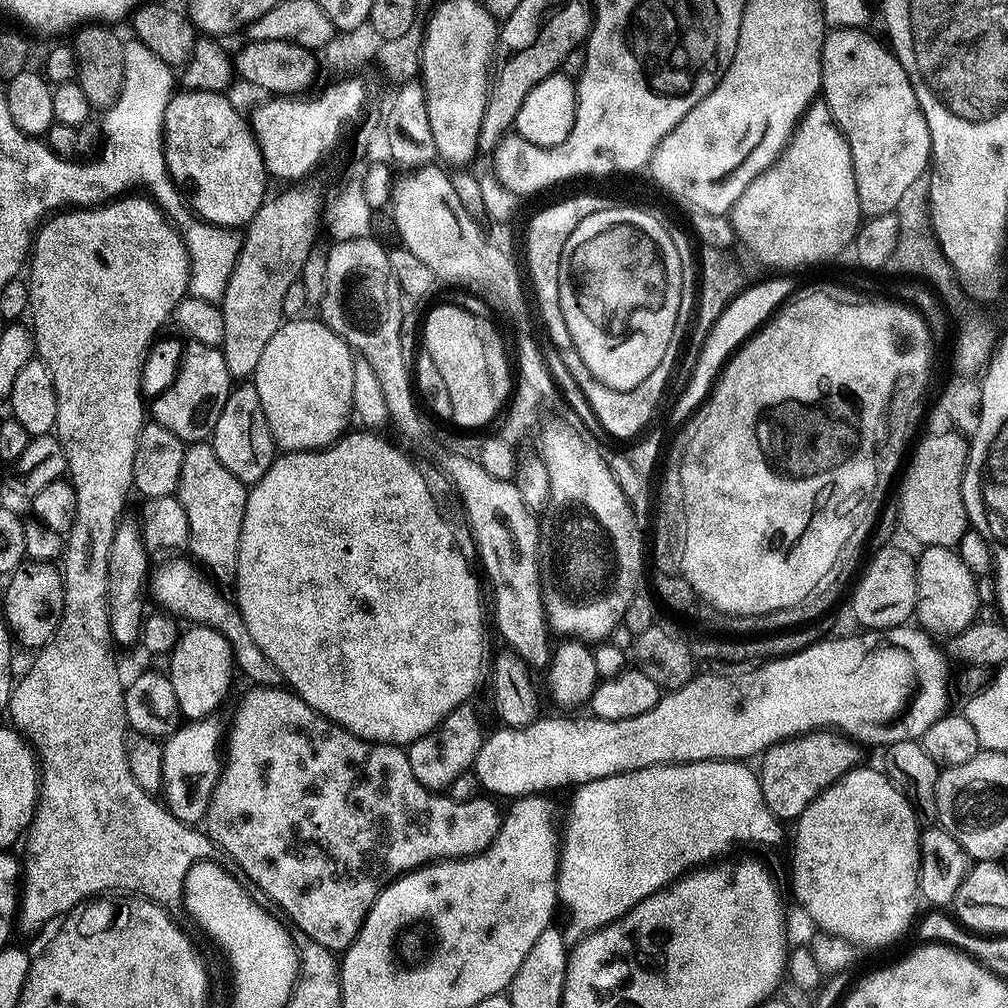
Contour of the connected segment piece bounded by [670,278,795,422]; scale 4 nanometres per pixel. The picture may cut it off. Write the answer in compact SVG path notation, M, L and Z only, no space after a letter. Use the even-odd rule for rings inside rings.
M772 278L764 281L751 283L739 292L737 297L725 307L712 329L708 330L705 340L698 348L697 354L699 354L688 384L670 414L672 421L684 421L703 405L711 393L715 380L736 349L762 328L765 322L795 293L793 282L786 278Z

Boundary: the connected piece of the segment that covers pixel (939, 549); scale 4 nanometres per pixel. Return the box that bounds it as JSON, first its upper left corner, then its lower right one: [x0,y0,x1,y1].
[915,546,982,638]

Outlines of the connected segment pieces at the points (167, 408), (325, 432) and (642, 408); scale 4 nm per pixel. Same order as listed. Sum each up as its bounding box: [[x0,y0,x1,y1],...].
[[151,340,234,445],[254,318,354,452],[566,353,674,442]]

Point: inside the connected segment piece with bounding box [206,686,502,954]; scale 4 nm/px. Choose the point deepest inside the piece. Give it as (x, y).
(321, 820)

